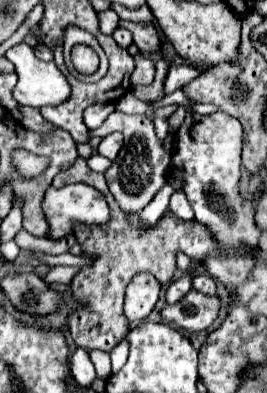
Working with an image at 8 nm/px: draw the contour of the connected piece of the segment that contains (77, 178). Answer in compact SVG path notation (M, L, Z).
M77 158L69 170L57 174L53 178L53 188L61 188L63 184L73 184L73 182L83 182L97 188L109 204L111 218L107 228L89 228L89 224L77 224L77 232L75 232L77 242L85 248L87 254L95 254L97 260L91 268L83 268L71 282L71 292L81 302L81 306L75 314L69 316L69 328L77 346L111 352L129 332L129 320L125 320L123 314L123 298L131 278L141 272L149 272L159 280L161 286L165 286L171 282L173 272L177 268L175 266L177 250L185 252L191 260L201 262L205 256L217 252L217 242L207 234L205 226L201 226L199 222L195 220L185 222L173 216L171 212L167 212L153 230L141 232L137 214L125 214L119 210L117 202L113 200L105 184L103 174L89 170L83 158Z

